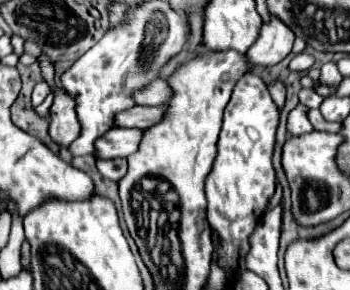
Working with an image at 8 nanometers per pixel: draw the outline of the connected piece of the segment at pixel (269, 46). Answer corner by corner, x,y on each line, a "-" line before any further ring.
269,17
271,19
263,23
255,43
247,49
247,57
253,65
275,65
291,53
295,33
287,25
283,25
279,17

